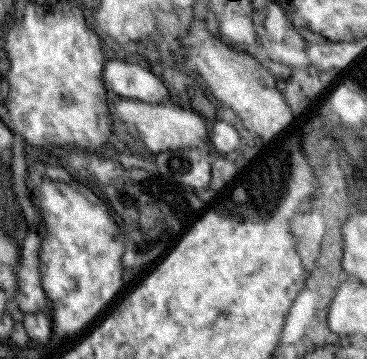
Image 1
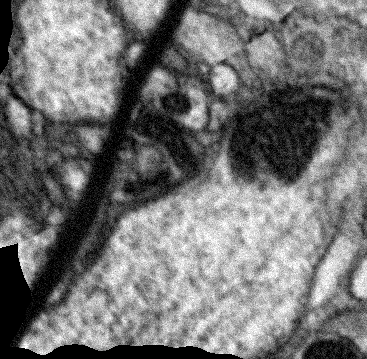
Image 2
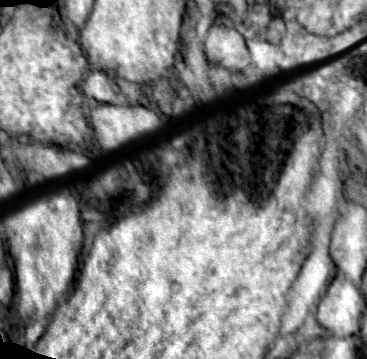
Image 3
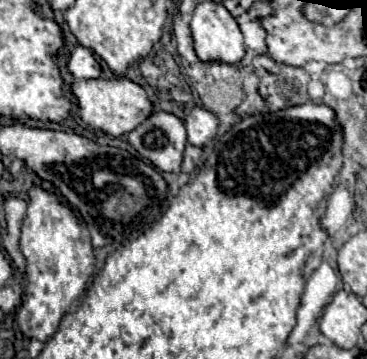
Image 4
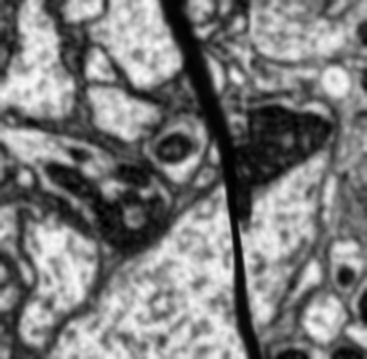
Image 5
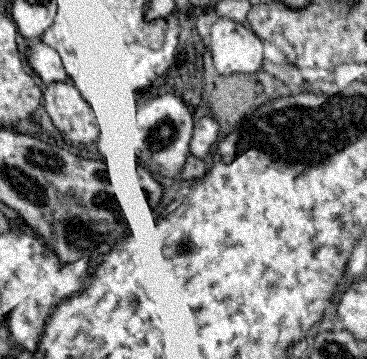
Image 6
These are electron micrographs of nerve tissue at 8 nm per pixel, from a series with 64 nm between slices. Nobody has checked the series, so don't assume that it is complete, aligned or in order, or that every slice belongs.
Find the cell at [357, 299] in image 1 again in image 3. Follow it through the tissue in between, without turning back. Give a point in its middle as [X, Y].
[341, 310]

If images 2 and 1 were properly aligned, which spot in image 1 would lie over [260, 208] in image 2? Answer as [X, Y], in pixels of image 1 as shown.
[238, 242]

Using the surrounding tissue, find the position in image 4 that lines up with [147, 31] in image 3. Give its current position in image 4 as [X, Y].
[135, 7]

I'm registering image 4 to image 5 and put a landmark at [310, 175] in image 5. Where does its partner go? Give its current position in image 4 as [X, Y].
[328, 177]

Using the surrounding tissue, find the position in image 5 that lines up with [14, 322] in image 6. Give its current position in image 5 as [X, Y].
[23, 330]

